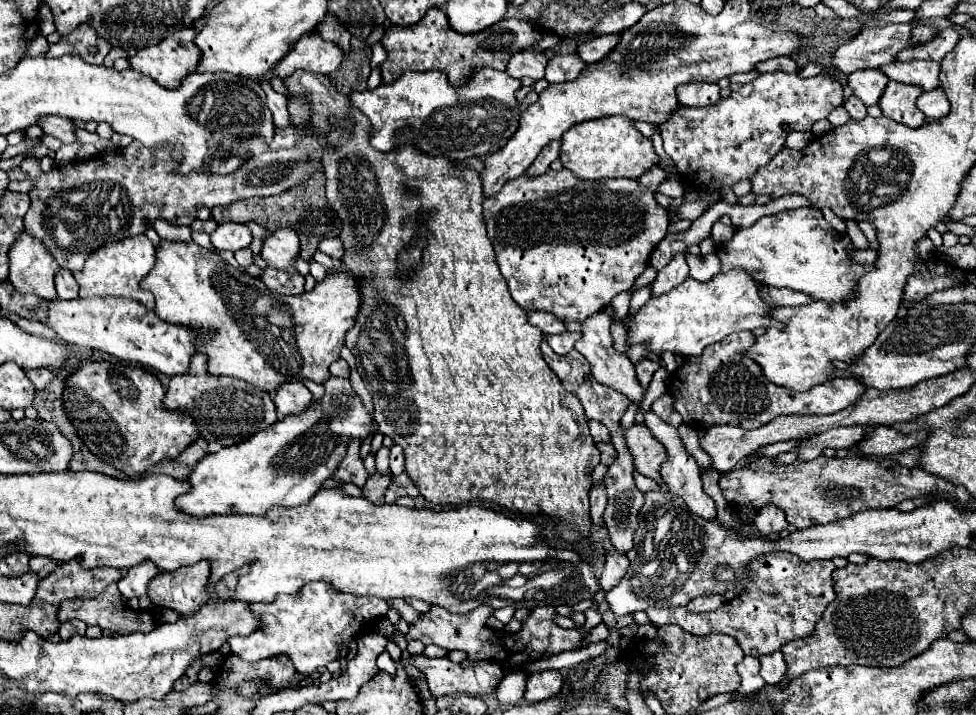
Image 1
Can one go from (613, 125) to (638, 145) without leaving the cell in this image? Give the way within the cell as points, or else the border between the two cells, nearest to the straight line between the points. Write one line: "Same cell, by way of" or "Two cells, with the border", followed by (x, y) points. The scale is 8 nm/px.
Same cell, by way of (620, 139)

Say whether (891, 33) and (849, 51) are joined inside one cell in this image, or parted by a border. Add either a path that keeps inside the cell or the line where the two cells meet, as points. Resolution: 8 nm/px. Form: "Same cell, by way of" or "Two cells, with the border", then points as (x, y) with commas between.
Same cell, by way of (861, 48)

